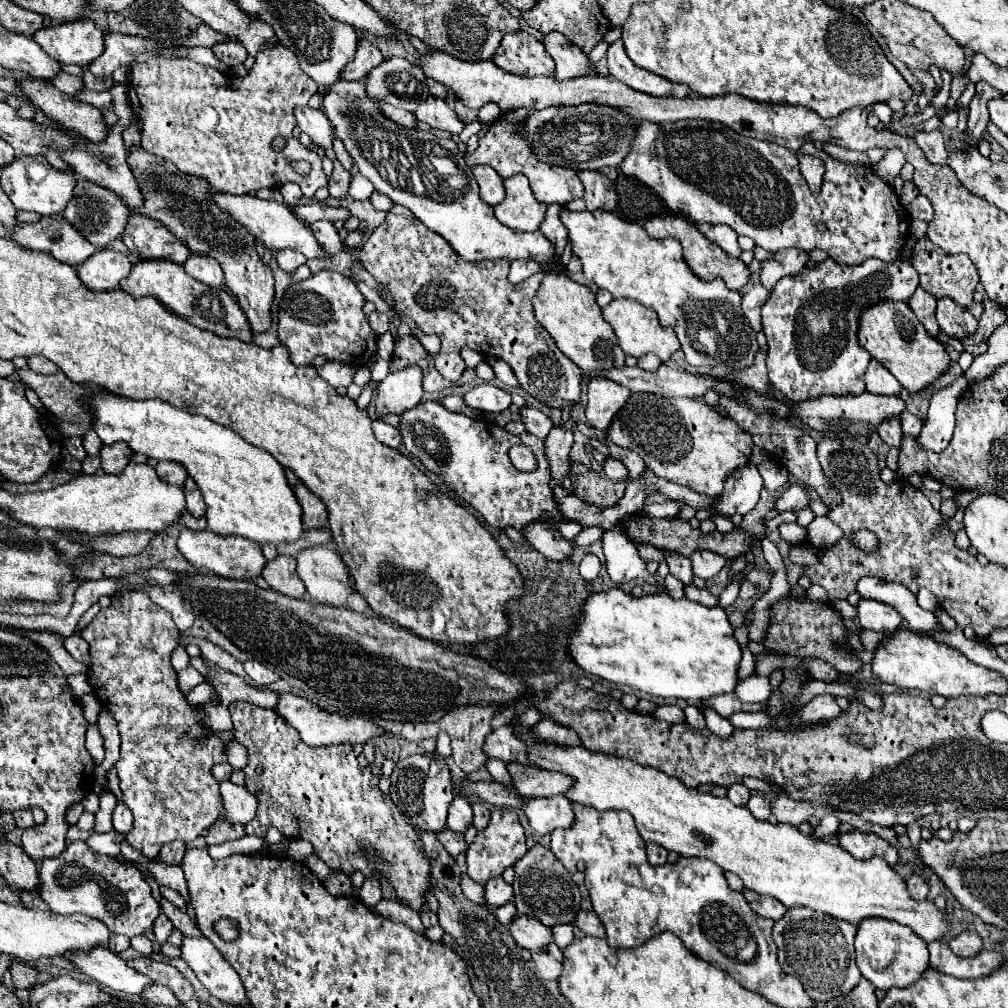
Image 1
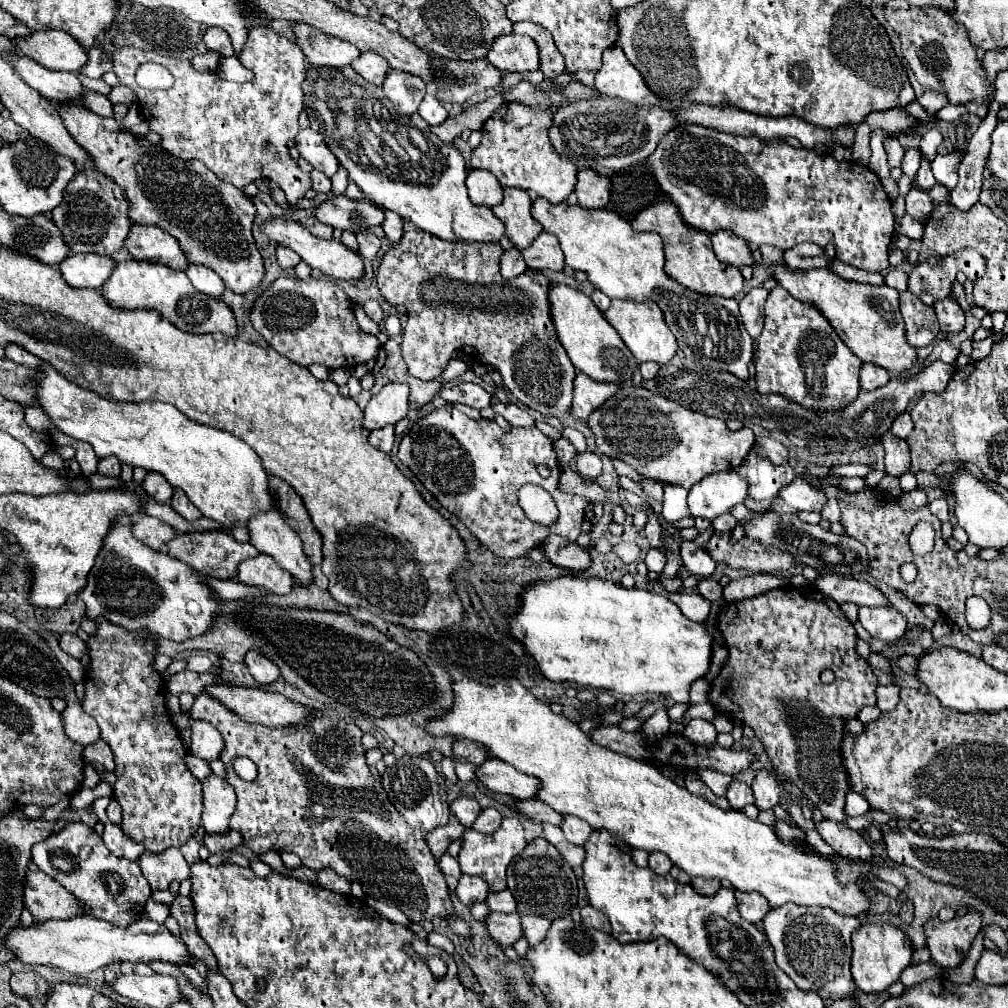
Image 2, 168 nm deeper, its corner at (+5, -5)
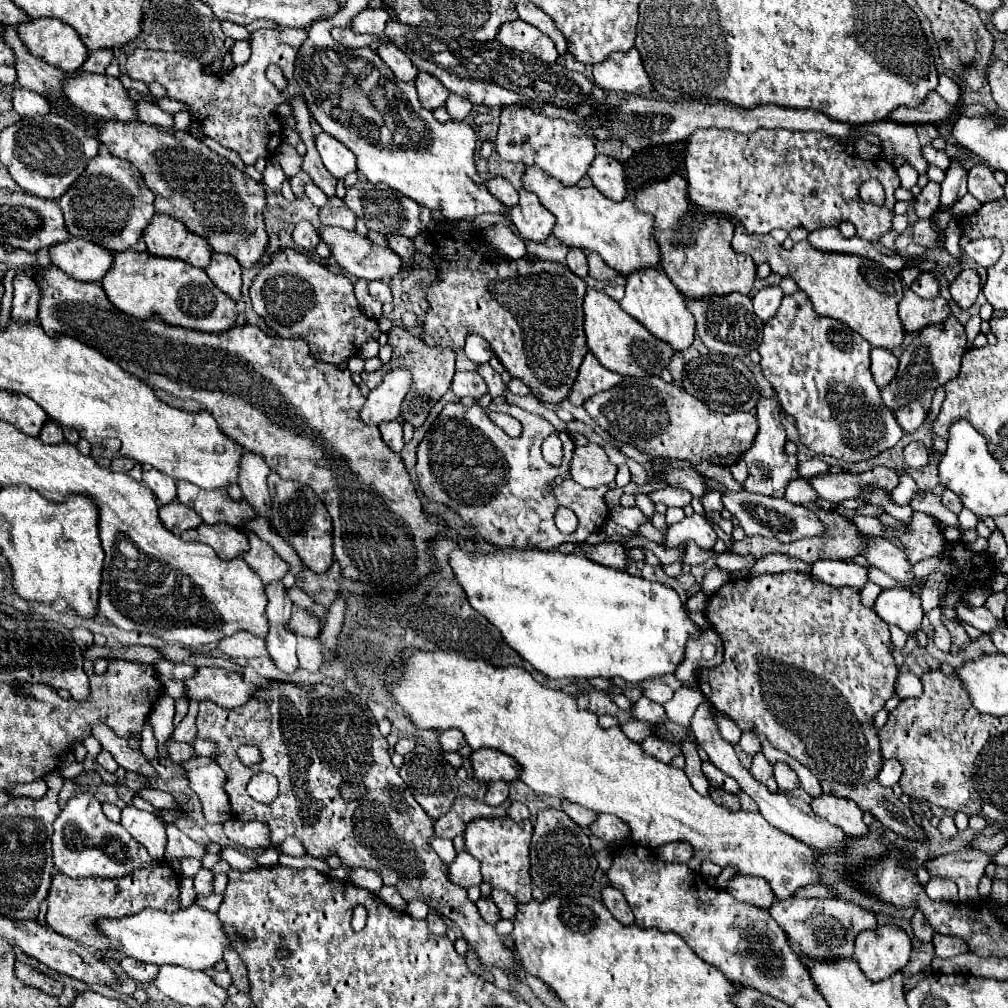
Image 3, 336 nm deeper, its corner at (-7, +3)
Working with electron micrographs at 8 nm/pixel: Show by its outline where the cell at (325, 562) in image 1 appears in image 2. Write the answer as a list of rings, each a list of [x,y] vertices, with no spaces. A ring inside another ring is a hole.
[[[267,512],[255,516],[255,520],[247,522],[247,530],[251,536],[251,544],[269,556],[287,570],[291,576],[299,578],[303,584],[313,580],[313,566],[309,564],[307,556],[303,554],[299,536],[287,526],[281,512]]]

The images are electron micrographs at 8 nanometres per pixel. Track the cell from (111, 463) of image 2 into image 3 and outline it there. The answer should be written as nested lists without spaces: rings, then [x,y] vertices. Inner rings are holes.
[[[115,458],[115,460],[111,460],[109,470],[111,472],[129,472],[133,466],[135,466],[135,460],[131,460],[131,458]]]

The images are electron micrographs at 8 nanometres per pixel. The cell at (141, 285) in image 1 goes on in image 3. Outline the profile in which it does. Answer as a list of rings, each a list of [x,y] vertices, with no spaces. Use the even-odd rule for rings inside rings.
[[[119,252],[115,264],[101,280],[107,298],[125,314],[149,318],[159,314],[167,324],[203,332],[223,332],[237,324],[237,304],[211,284],[201,268],[193,268],[177,258],[159,258],[149,252]]]

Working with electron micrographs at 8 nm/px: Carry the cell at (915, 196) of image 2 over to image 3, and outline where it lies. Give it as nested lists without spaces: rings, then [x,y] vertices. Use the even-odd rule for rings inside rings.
[[[977,164],[969,170],[969,194],[979,202],[991,202],[1003,198],[1003,188],[993,178],[989,166]]]

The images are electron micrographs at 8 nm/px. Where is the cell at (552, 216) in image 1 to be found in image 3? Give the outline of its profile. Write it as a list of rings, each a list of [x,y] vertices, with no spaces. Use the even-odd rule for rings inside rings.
[[[569,248],[567,266],[569,266],[569,270],[575,272],[579,278],[585,278],[585,276],[587,276],[587,258],[585,258],[583,250],[579,250],[579,248]]]

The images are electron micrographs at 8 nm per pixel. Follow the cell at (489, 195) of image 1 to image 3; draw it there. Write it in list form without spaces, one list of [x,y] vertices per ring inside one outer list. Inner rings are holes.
[[[503,176],[487,178],[487,188],[489,188],[489,192],[491,192],[499,202],[507,204],[507,208],[515,206],[517,200],[519,200],[517,190],[513,188],[513,184],[511,184],[507,178],[503,178]]]

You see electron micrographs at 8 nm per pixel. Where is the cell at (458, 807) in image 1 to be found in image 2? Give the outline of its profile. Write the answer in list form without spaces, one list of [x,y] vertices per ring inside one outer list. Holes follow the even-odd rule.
[[[457,798],[453,804],[451,804],[451,812],[459,818],[459,822],[465,826],[465,828],[471,828],[475,818],[481,814],[481,806],[477,804],[477,800],[473,798]]]

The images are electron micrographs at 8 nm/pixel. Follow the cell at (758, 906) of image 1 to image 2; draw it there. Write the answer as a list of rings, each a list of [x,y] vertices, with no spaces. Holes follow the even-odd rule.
[[[735,890],[735,898],[737,898],[739,914],[751,924],[761,924],[767,910],[771,908],[767,904],[767,900],[763,896],[759,896],[759,892],[737,892]]]

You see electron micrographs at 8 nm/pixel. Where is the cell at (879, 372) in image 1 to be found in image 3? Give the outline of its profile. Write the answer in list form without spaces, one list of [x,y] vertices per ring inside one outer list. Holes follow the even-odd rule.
[[[887,348],[871,350],[871,372],[873,372],[873,380],[879,388],[887,386],[893,380],[897,366],[899,366],[899,360],[891,350],[887,350]]]

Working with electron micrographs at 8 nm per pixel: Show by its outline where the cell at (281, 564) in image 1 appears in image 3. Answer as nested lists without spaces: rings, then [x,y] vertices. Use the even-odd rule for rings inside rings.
[[[247,534],[251,550],[243,554],[243,560],[251,566],[251,570],[261,578],[263,584],[279,582],[287,572],[289,564],[277,556],[277,552],[263,540],[259,540],[255,534]]]

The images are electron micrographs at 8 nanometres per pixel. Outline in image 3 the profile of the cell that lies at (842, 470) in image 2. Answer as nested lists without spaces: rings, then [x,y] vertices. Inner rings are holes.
[[[816,458],[800,462],[799,475],[802,478],[809,479],[813,476],[827,473],[830,469],[830,465]]]

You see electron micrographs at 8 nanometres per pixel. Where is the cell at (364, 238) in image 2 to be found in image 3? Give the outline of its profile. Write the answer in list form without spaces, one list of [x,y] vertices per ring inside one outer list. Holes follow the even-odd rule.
[[[385,236],[387,238],[387,244],[389,248],[401,256],[401,258],[411,258],[413,252],[415,252],[415,246],[413,246],[413,240],[405,238],[405,236]]]

